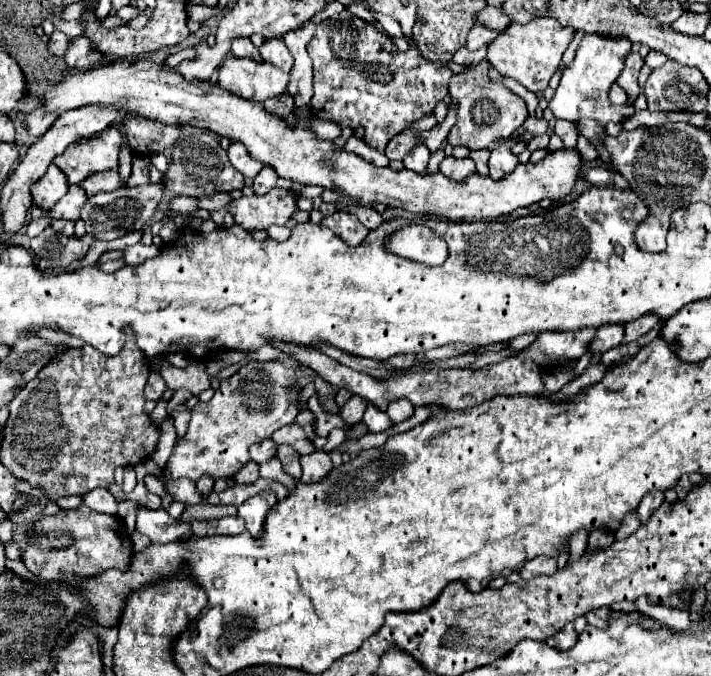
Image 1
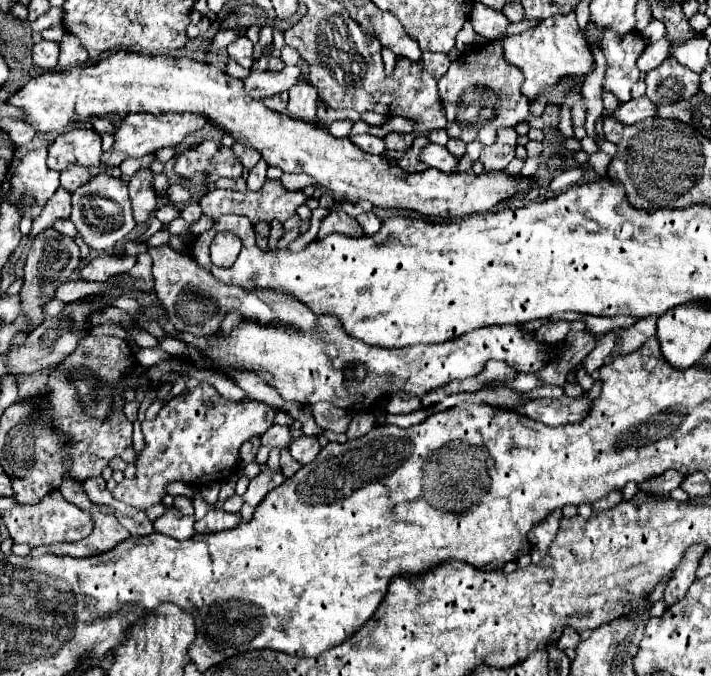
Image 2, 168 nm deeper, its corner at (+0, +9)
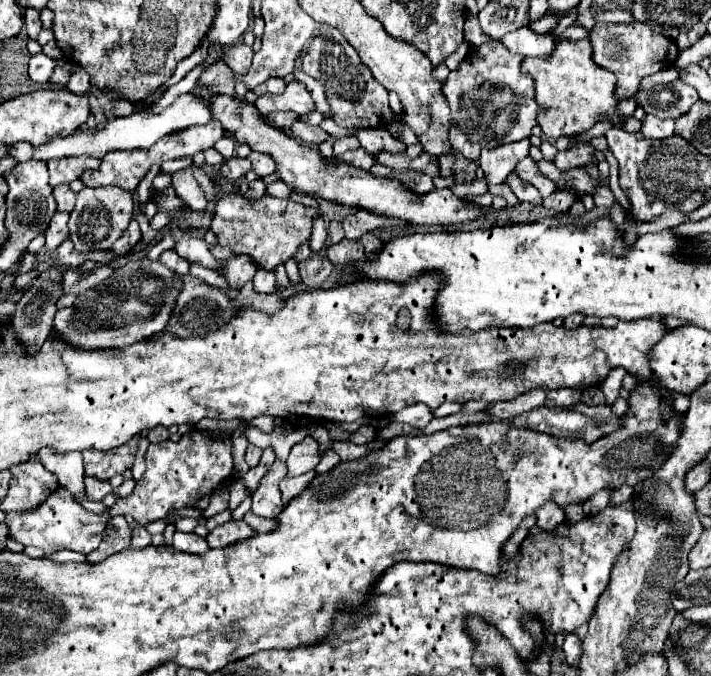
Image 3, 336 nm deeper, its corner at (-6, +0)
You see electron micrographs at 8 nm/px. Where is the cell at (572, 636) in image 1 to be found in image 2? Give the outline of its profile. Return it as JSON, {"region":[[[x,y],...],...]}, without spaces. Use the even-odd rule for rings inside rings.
{"region":[[[565,628],[563,630],[563,634],[561,634],[561,638],[555,642],[559,648],[561,648],[561,652],[565,652],[571,660],[575,658],[575,650],[577,650],[577,644],[581,642],[581,636],[573,630],[573,628]]]}

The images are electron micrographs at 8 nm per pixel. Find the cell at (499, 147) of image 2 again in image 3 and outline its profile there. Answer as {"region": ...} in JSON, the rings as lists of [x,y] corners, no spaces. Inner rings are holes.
{"region":[[[529,139],[517,141],[517,143],[507,143],[507,145],[499,145],[495,149],[483,149],[481,157],[479,157],[479,167],[485,173],[485,179],[491,185],[503,183],[507,179],[507,175],[513,171],[513,167],[527,157],[529,153]]]}

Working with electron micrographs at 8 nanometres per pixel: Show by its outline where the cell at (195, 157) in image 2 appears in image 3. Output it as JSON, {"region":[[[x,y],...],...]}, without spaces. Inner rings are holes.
{"region":[[[231,157],[231,159],[227,159],[227,161],[223,163],[221,175],[227,177],[227,179],[231,179],[231,181],[235,181],[235,179],[243,177],[249,169],[251,169],[251,161],[241,159],[241,157]]]}

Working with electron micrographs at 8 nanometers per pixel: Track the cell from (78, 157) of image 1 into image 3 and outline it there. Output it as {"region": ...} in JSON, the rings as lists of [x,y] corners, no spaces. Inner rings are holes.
{"region":[[[77,157],[77,159],[61,159],[61,161],[49,161],[49,185],[69,185],[71,181],[75,181],[85,169],[97,169],[99,167],[99,159],[91,159],[91,157]]]}

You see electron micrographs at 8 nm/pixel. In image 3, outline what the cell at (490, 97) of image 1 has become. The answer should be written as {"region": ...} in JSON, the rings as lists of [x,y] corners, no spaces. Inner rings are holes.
{"region":[[[489,41],[489,43],[483,43],[475,49],[471,49],[469,55],[465,57],[465,61],[455,71],[449,73],[449,77],[443,85],[443,95],[451,107],[451,117],[453,117],[449,139],[451,139],[453,149],[463,153],[467,159],[477,161],[481,149],[495,149],[503,143],[521,141],[521,139],[529,137],[531,129],[537,125],[537,115],[541,109],[535,103],[535,81],[531,75],[521,73],[521,63],[523,63],[523,57],[511,53],[501,41]],[[477,89],[495,89],[495,99],[477,101],[477,97],[479,97]]]}

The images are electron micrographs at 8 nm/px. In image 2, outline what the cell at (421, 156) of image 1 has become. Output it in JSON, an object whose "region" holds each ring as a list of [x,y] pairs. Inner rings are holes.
{"region":[[[391,132],[385,136],[385,142],[387,142],[387,148],[391,150],[399,150],[399,152],[405,152],[411,148],[413,144],[413,134],[399,134],[399,132]]]}

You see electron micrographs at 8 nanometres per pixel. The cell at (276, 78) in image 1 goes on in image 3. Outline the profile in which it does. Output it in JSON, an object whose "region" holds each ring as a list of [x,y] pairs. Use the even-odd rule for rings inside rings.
{"region":[[[291,81],[285,87],[283,95],[269,95],[269,93],[261,95],[255,101],[255,107],[259,109],[261,115],[269,115],[275,111],[293,111],[297,115],[303,115],[303,113],[315,111],[311,93],[307,91],[307,87],[301,81]]]}

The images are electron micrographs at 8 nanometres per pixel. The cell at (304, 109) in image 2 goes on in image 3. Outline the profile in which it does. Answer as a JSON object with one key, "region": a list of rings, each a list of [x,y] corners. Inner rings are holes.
{"region":[[[295,121],[291,127],[291,135],[299,141],[303,141],[305,145],[321,145],[323,141],[327,141],[327,133],[321,127],[309,127],[301,121]]]}

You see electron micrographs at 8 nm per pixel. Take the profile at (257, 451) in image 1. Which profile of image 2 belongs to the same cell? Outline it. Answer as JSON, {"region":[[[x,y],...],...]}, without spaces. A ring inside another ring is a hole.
{"region":[[[253,438],[249,442],[245,442],[241,446],[241,452],[239,452],[239,458],[241,458],[241,464],[249,464],[255,460],[255,454],[259,450],[259,444],[261,444],[261,438]]]}

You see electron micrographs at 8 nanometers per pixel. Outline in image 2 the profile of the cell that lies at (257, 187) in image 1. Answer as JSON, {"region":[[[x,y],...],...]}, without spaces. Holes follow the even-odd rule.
{"region":[[[259,160],[257,166],[249,172],[247,188],[249,188],[249,190],[257,190],[257,188],[261,188],[263,182],[267,180],[267,178],[265,178],[265,172],[267,172],[267,162],[265,162],[265,160]]]}

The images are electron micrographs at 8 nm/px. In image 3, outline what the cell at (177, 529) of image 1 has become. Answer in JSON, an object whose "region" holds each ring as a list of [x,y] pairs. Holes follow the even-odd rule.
{"region":[[[175,531],[173,547],[183,553],[195,553],[195,555],[203,555],[209,551],[209,545],[203,537],[199,537],[195,533],[181,533],[181,531]]]}

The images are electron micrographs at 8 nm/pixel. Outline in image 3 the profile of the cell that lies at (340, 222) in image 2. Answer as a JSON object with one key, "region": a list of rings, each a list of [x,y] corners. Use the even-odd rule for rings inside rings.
{"region":[[[343,239],[341,243],[331,245],[327,249],[327,257],[335,267],[347,267],[347,265],[351,265],[351,261],[363,261],[365,253],[363,253],[363,245],[359,241]]]}

